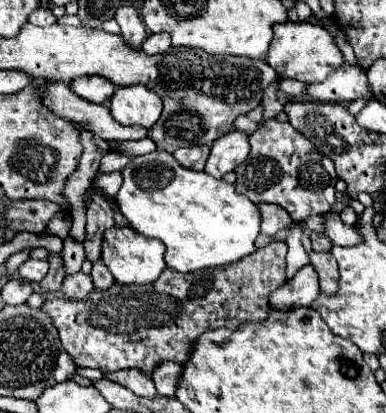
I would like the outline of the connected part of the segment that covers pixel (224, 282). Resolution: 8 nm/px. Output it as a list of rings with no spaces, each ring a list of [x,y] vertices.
[[[275,241],[259,249],[257,253],[249,255],[249,259],[241,259],[237,267],[219,267],[219,269],[215,267],[209,271],[197,271],[193,275],[181,275],[179,271],[165,269],[161,277],[149,285],[115,283],[111,289],[105,291],[95,289],[83,303],[49,297],[41,309],[51,317],[55,329],[59,331],[63,349],[71,355],[71,359],[79,367],[101,369],[103,373],[115,373],[121,369],[139,369],[143,375],[151,377],[153,369],[157,369],[163,361],[175,361],[185,365],[191,359],[195,341],[205,331],[219,327],[235,331],[241,323],[265,321],[269,315],[269,293],[287,281],[285,255],[287,245]]]

